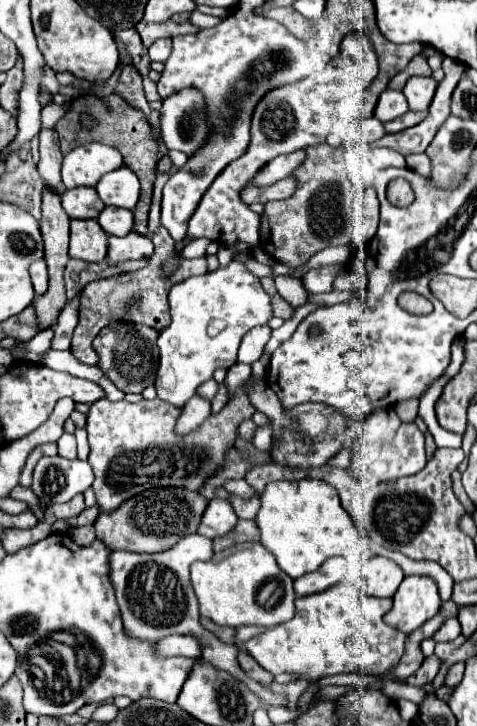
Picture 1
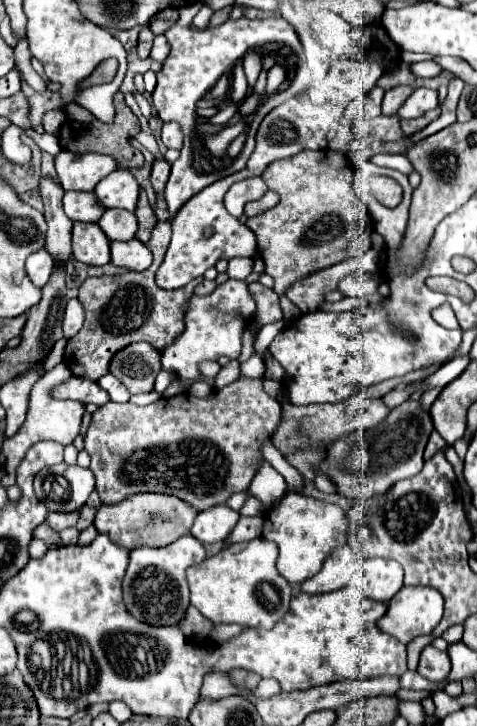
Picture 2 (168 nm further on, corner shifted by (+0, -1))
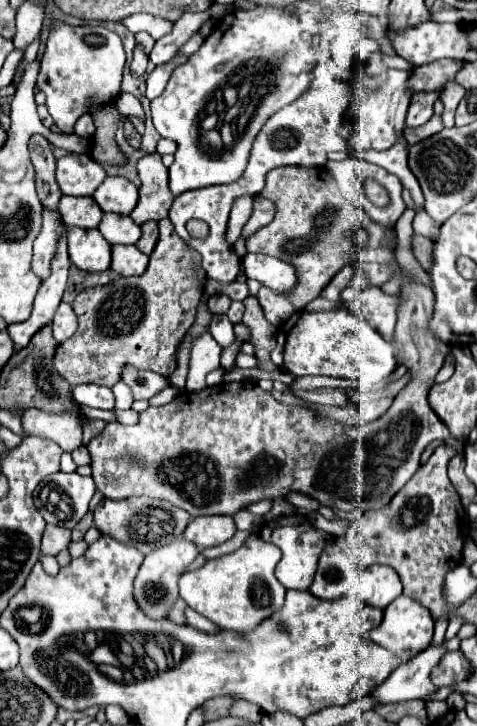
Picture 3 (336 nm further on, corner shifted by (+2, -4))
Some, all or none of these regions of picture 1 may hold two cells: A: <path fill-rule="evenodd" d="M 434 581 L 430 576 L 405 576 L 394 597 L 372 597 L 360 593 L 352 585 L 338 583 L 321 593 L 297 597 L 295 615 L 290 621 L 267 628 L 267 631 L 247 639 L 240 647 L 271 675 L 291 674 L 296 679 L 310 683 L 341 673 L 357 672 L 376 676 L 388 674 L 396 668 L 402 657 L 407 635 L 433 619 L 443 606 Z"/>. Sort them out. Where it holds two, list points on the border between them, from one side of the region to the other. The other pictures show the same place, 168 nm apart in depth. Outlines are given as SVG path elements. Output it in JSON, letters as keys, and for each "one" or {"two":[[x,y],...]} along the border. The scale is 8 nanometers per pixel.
{"A":{"two":[[394,597],[392,599],[393,604],[383,615],[382,619],[406,635]]}}

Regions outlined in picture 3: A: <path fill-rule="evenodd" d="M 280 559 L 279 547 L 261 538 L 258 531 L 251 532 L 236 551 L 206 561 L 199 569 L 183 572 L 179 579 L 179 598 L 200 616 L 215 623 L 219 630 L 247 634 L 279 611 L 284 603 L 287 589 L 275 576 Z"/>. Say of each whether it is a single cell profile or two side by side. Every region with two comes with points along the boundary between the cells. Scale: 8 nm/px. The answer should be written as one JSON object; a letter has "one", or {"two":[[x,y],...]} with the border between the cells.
{"A":"one"}

